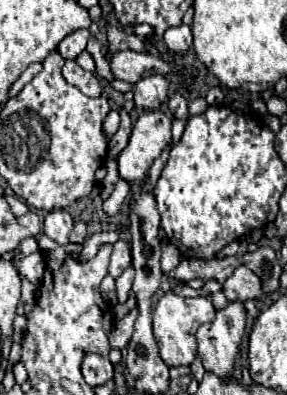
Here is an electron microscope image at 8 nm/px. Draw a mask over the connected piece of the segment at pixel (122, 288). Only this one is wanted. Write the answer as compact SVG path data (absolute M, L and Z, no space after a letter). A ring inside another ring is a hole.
M132 266L124 270L122 278L118 278L118 282L116 282L118 304L124 304L124 302L126 302L126 298L128 298L128 292L130 292L130 288L132 288L132 278L134 278L134 270L132 270Z

